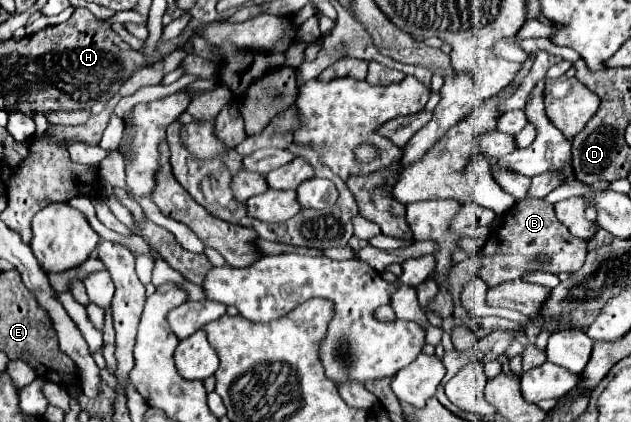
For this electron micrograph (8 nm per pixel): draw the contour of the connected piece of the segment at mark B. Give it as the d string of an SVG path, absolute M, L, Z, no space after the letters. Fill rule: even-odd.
M523 199L523 201L517 201L503 217L499 229L491 231L483 249L475 255L475 257L469 257L461 263L455 265L455 269L451 269L449 277L447 277L447 285L453 293L453 299L455 299L455 313L453 317L459 321L459 319L467 319L469 314L463 305L461 305L461 291L463 291L463 285L475 277L483 279L487 283L487 287L495 287L495 285L501 285L501 283L507 283L507 281L513 281L513 279L521 279L525 273L541 267L543 271L549 271L549 273L561 273L561 271L577 271L581 269L581 265L585 263L585 255L587 255L587 243L573 237L565 225L561 225L561 221L557 221L555 217L555 211L553 211L553 205L543 201L543 199ZM537 255L549 255L551 257L551 263L549 265L537 265L533 261L533 257Z

